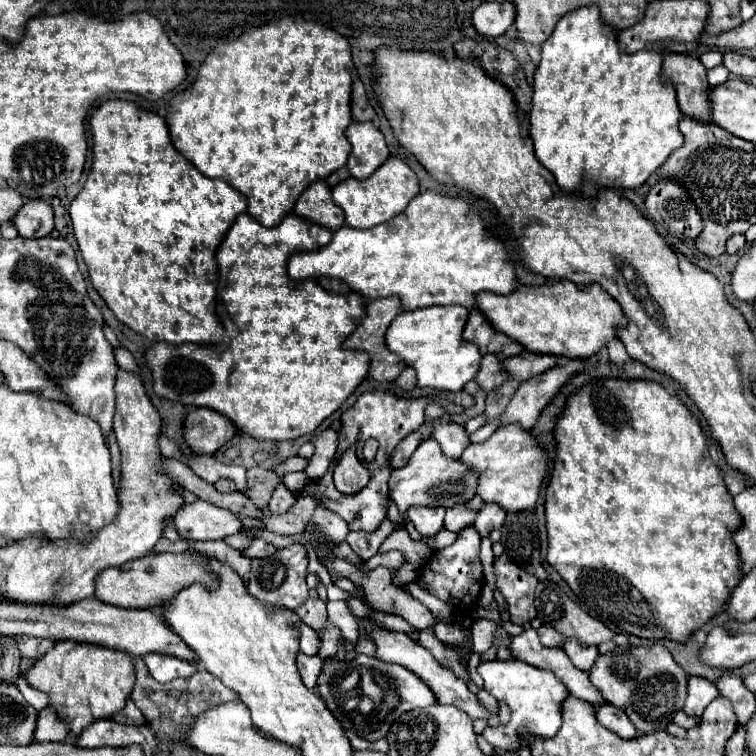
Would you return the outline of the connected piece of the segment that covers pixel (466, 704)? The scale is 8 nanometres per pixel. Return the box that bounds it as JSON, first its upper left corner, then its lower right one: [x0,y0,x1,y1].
[360,619,488,719]

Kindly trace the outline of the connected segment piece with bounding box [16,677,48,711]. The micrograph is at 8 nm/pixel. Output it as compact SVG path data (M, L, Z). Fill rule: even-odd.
M18 677L18 679L16 679L16 687L20 689L20 693L24 695L24 699L26 699L36 711L42 711L42 709L48 705L48 695L44 695L42 691L36 691L34 687L30 687L24 677Z

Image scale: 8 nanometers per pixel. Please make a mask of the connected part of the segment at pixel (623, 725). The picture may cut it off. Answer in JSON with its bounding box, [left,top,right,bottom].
[596,703,636,739]

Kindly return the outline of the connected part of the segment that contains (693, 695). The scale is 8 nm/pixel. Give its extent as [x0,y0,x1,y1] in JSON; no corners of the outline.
[684,677,720,717]

